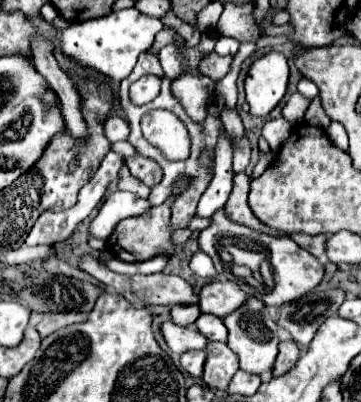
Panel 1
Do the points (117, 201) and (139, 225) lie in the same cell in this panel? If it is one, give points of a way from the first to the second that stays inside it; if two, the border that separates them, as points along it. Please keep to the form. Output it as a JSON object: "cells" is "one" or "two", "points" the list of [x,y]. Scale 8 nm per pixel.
{"cells":"two","points":[[107,241],[114,228],[125,217],[143,214],[152,206]]}

